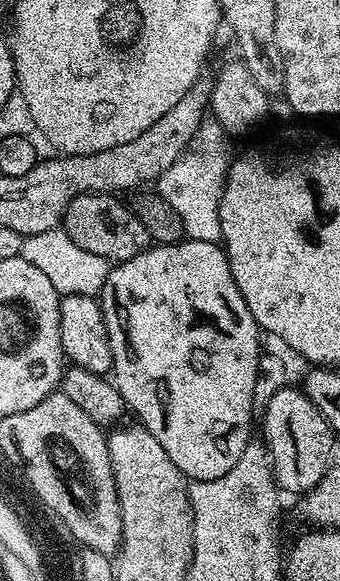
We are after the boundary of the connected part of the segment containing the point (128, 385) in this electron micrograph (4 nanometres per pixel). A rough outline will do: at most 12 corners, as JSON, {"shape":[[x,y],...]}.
{"shape":[[216,242],[99,301],[117,390],[186,479],[251,441],[259,327]]}

